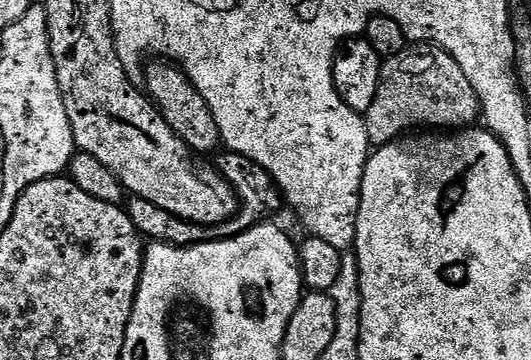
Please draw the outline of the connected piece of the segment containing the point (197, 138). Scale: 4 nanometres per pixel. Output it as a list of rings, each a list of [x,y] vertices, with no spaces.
[[[153,61],[144,68],[145,83],[144,90],[159,109],[159,113],[171,125],[175,134],[189,146],[194,153],[200,151],[213,151],[222,146],[219,125],[215,125],[215,117],[199,89],[191,82],[190,76],[186,75],[180,67],[169,61]]]

